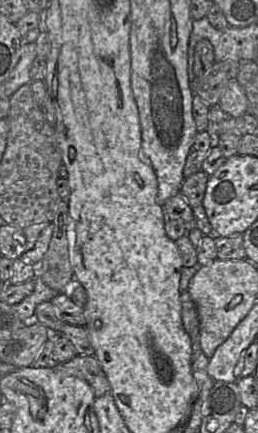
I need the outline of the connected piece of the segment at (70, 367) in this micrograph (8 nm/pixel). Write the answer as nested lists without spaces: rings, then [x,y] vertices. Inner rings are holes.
[[[76,355],[68,362],[54,367],[62,374],[86,381],[92,388],[96,399],[111,393],[110,384],[95,356]]]

